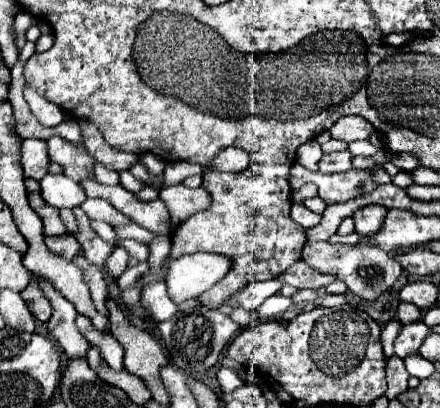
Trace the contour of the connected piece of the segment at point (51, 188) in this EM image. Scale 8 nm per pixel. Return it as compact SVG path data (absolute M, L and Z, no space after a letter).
M46 175L40 181L40 193L48 205L58 209L78 207L78 203L86 199L82 187L78 187L78 183L66 175Z

